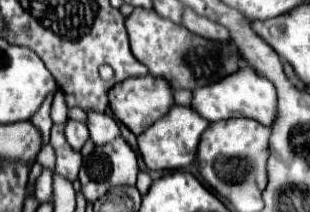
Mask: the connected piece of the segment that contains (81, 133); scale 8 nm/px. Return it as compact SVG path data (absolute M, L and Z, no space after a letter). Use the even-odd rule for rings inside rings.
M69 118L67 126L65 126L65 136L67 136L67 142L71 144L73 150L81 150L81 146L89 138L89 130L83 122L77 122L77 120Z

